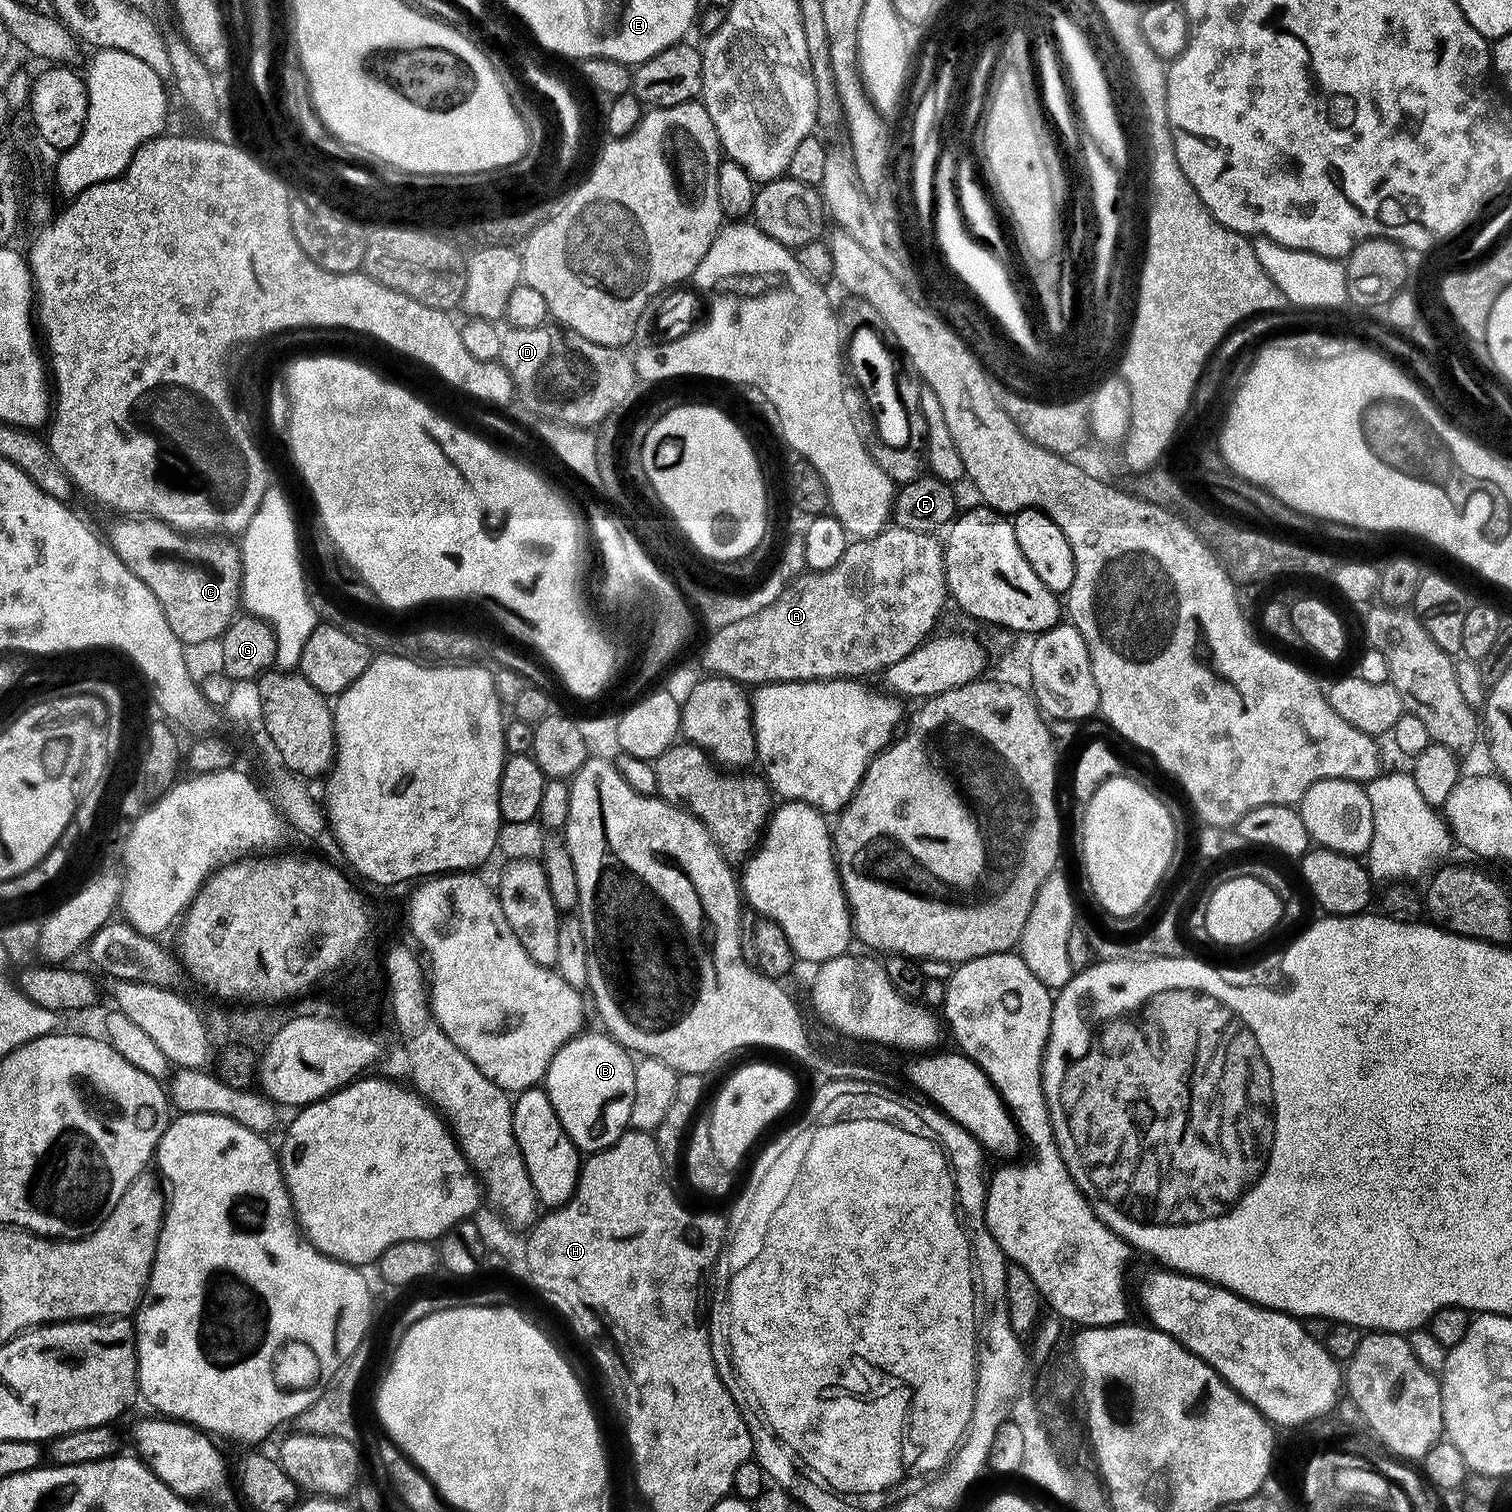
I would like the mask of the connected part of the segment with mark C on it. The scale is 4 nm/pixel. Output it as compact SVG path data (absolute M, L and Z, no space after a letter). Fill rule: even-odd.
M150 516L117 520L106 533L108 543L125 566L150 586L180 643L195 646L208 640L219 641L242 604L240 580L244 567L239 547L223 535L185 534ZM152 548L156 548L156 556L152 556Z

